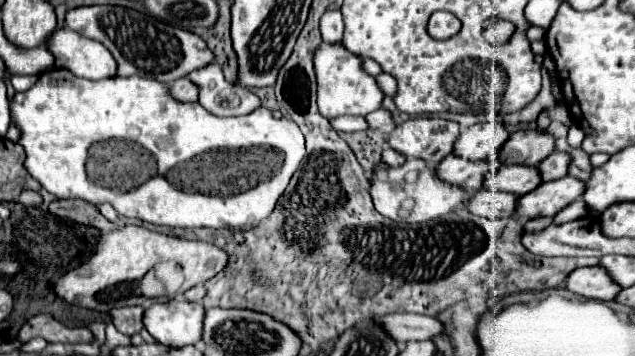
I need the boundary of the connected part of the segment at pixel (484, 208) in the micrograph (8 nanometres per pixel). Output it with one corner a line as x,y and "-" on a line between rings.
482,189
470,197
466,207
474,215
482,215
488,219
502,219
502,217
512,217
516,213
518,199
520,199
520,195
516,195
516,193

